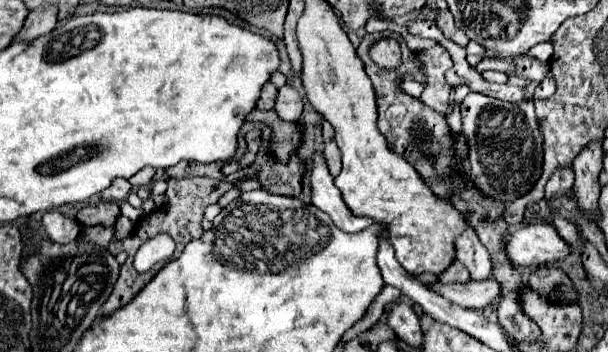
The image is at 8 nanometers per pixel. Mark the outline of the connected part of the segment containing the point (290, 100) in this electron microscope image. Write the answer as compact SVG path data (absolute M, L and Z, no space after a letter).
M284 85L278 89L278 97L276 97L276 113L280 115L280 119L284 121L298 121L302 117L302 97L300 93L290 87Z

